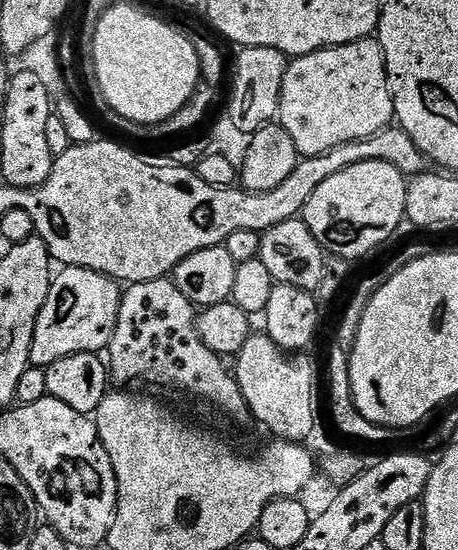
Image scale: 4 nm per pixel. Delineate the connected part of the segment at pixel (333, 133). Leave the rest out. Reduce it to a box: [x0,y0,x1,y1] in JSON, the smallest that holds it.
[278,38,394,157]

